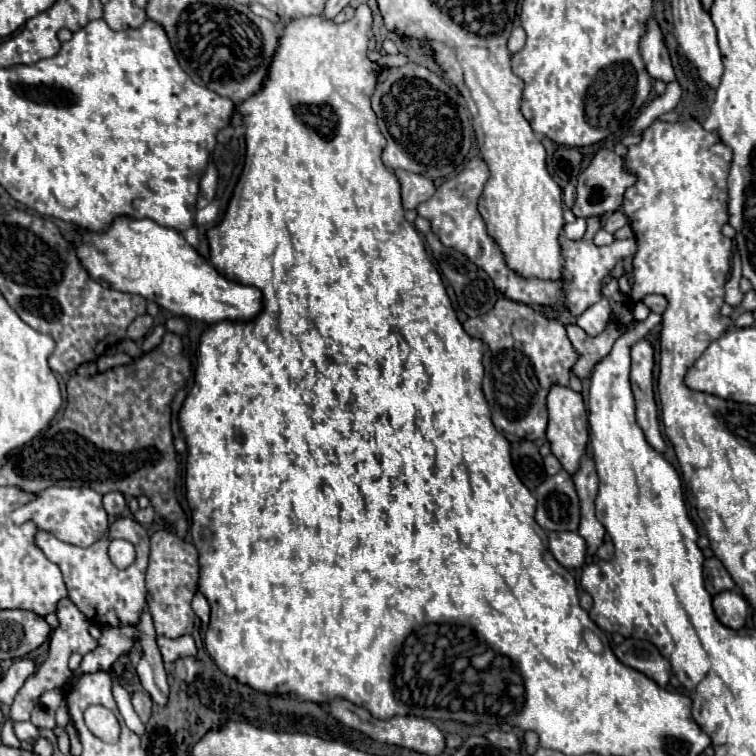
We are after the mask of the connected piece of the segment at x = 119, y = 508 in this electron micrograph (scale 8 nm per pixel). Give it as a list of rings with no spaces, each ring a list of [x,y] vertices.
[[[108,492],[108,494],[104,494],[104,508],[108,514],[120,516],[126,508],[126,500],[120,492]]]

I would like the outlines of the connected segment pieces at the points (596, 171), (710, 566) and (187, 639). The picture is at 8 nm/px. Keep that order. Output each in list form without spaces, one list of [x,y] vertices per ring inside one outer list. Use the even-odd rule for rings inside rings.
[[[600,150],[590,166],[580,174],[578,178],[578,198],[576,198],[576,204],[572,206],[572,212],[580,218],[588,218],[592,214],[610,214],[610,212],[616,212],[620,206],[622,206],[622,198],[624,198],[624,192],[628,186],[632,186],[636,182],[636,174],[632,174],[626,166],[624,166],[624,158],[614,154],[614,150]]]
[[[712,556],[704,562],[704,586],[706,586],[710,596],[716,596],[724,590],[734,590],[736,588],[732,576],[728,574],[724,564],[716,556]]]
[[[158,636],[158,646],[160,646],[164,662],[174,662],[178,658],[196,656],[196,642],[192,636],[180,636],[174,640]]]

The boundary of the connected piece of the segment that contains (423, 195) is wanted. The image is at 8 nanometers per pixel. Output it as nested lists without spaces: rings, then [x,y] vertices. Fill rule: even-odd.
[[[396,170],[394,174],[402,184],[402,206],[406,210],[414,210],[420,202],[426,202],[432,194],[436,194],[434,182],[422,174],[412,174],[406,170]]]

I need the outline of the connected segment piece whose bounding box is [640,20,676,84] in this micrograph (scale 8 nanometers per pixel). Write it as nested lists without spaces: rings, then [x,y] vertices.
[[[650,20],[646,28],[648,28],[648,32],[642,38],[640,52],[642,52],[648,74],[654,80],[662,80],[666,84],[674,82],[676,80],[674,68],[672,68],[672,62],[670,62],[670,56],[668,56],[668,50],[666,50],[666,44],[664,44],[658,24],[654,20]]]

